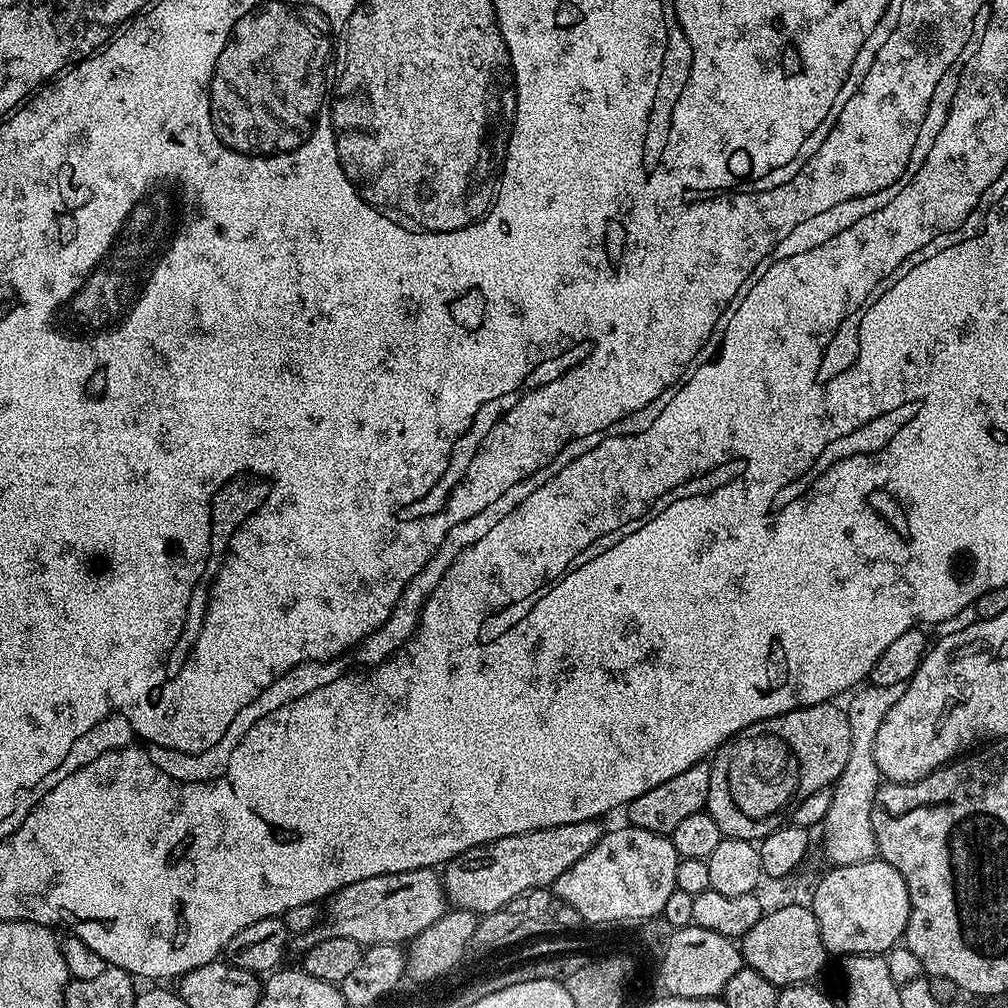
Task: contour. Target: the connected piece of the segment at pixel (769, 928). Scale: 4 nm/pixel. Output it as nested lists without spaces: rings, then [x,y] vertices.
[[[807,904],[783,906],[782,909],[765,912],[761,920],[750,926],[738,947],[743,963],[758,970],[762,978],[777,986],[815,981],[815,976],[825,971],[824,959],[830,956],[824,949],[818,918],[814,918]]]

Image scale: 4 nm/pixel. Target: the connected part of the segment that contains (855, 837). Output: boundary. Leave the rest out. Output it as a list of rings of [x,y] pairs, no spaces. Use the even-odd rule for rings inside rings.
[[[850,744],[850,758],[846,758],[846,770],[836,779],[832,788],[830,810],[826,810],[826,818],[822,825],[824,852],[828,855],[829,865],[854,866],[858,862],[877,859],[874,826],[870,822],[870,814],[874,794],[879,790],[881,783],[878,762],[872,764],[872,780],[866,780],[860,762],[856,762],[856,744]],[[864,782],[872,782],[872,786],[864,786]]]

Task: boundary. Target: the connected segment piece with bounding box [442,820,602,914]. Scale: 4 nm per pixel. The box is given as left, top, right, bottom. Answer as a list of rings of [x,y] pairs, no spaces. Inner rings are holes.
[[[587,820],[586,822],[578,822],[577,824],[563,824],[562,826],[550,826],[549,828],[543,828],[542,830],[534,830],[533,832],[527,832],[526,834],[514,834],[513,836],[507,836],[506,838],[498,838],[494,842],[489,844],[483,844],[477,848],[471,848],[466,850],[461,856],[455,856],[453,860],[448,861],[442,868],[442,879],[444,881],[445,893],[455,907],[466,908],[469,912],[477,914],[487,914],[498,910],[502,906],[506,906],[514,898],[518,898],[523,892],[529,892],[535,888],[548,888],[555,885],[558,878],[562,878],[562,874],[566,874],[566,870],[570,870],[570,866],[574,866],[574,862],[578,862],[578,858],[582,858],[586,854],[590,854],[590,850],[596,843],[599,842],[602,835],[602,826],[600,820]]]

